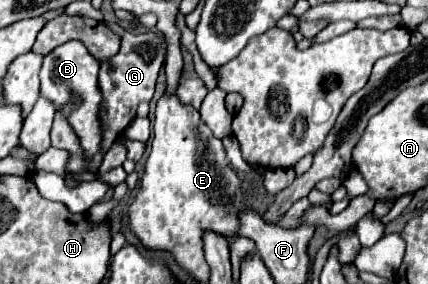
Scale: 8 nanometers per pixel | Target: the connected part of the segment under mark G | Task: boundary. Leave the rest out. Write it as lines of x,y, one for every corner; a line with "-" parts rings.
105,22
119,38
121,38
121,48
115,56
99,62
99,90
103,94
101,102
101,152
105,154
117,136
125,132
125,128
133,122
137,114
139,102
149,102
155,92
155,80
157,74
165,62
167,54
167,44
163,38
159,38
155,32
143,32
143,34
131,34
129,30
121,28
115,22

